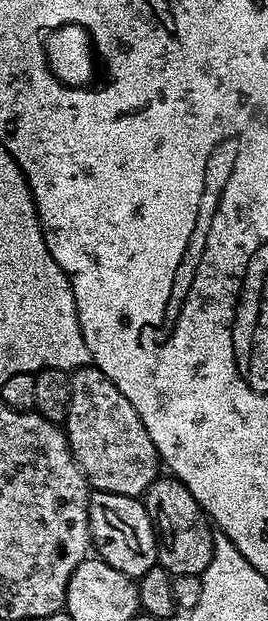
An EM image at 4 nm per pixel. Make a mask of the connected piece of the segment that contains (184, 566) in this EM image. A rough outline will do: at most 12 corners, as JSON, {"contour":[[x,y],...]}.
{"contour":[[159,477],[146,512],[157,566],[201,575],[216,531],[186,486]]}

